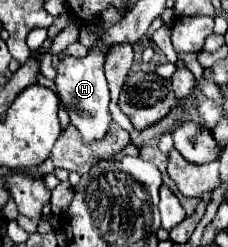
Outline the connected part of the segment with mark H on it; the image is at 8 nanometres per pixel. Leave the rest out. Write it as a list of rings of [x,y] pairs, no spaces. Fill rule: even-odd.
[[[89,49],[89,53],[81,59],[61,59],[59,63],[59,73],[57,73],[57,93],[61,101],[67,103],[69,107],[69,117],[73,125],[79,129],[85,141],[101,139],[107,133],[107,127],[111,123],[109,115],[109,87],[103,71],[107,51],[103,49]]]

